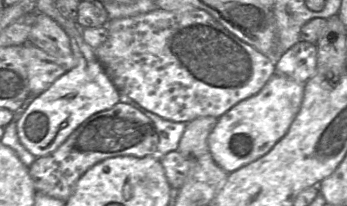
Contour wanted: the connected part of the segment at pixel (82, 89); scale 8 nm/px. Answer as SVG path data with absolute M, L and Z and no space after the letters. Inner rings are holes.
M81 27L65 28L77 64L56 79L43 93L35 97L17 121L17 134L22 145L36 158L56 150L86 119L120 102L116 88L94 49L83 39Z

